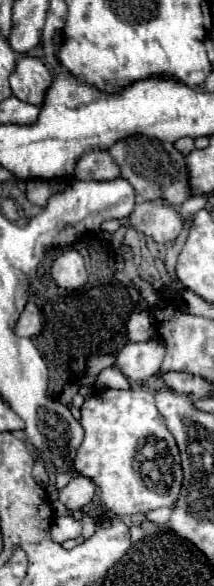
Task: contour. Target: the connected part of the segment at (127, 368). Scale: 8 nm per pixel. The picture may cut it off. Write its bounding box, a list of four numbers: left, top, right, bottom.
[115,338,165,382]

